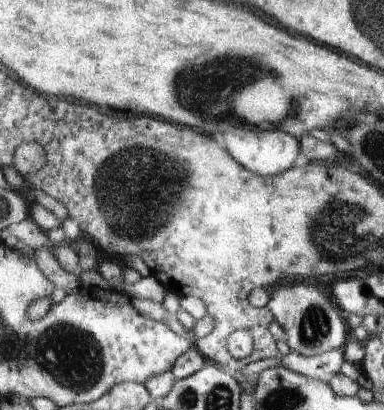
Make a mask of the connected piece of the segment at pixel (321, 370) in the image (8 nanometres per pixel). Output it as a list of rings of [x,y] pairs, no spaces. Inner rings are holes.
[[[344,349],[332,351],[308,357],[291,350],[290,353],[277,356],[281,366],[302,374],[305,377],[319,379],[325,383],[331,382],[341,372],[341,366],[345,362]]]

